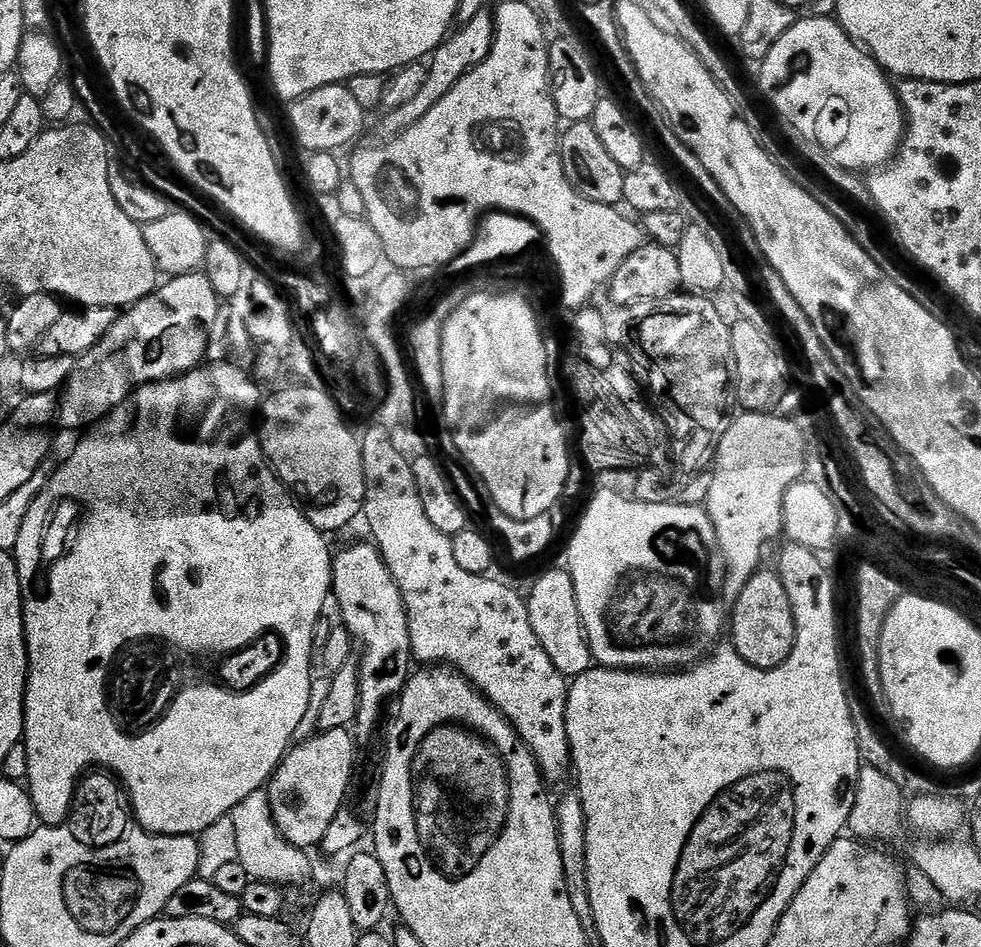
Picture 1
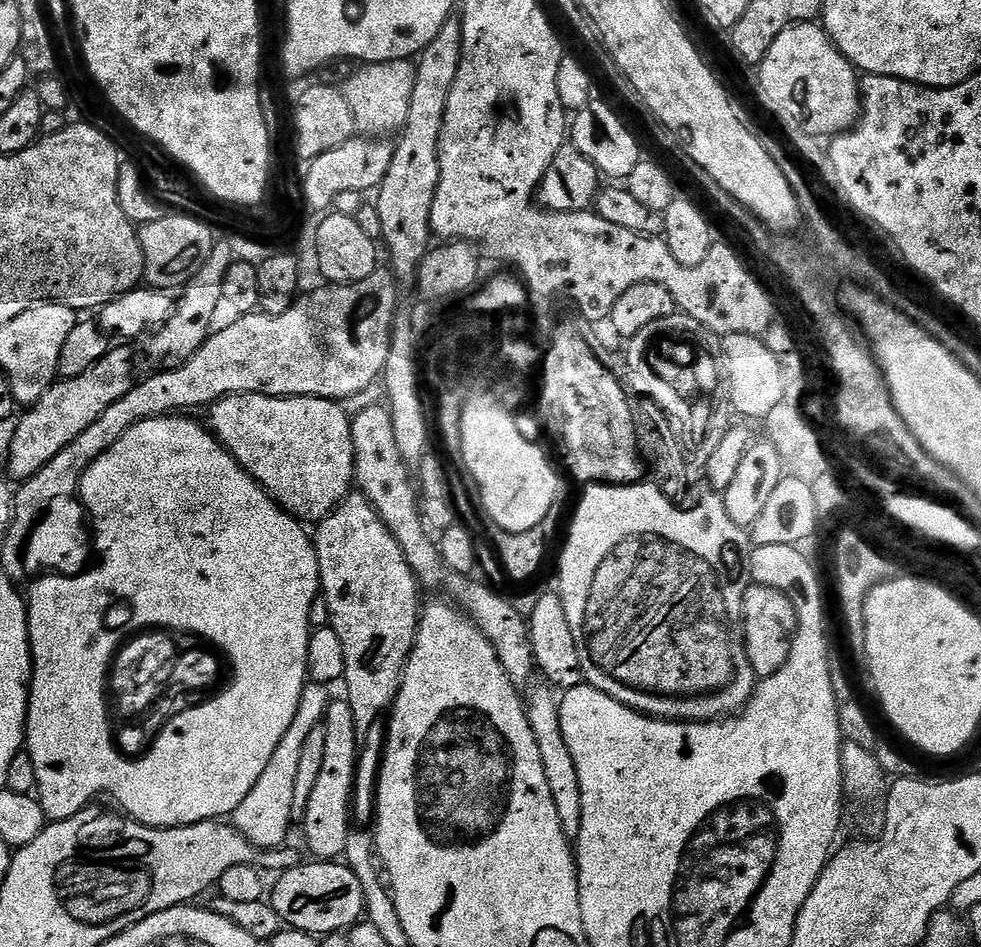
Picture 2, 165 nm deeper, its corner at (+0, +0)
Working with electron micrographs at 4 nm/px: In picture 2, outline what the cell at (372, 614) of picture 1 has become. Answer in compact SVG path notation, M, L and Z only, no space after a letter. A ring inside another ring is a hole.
M350 494L341 504L324 520L319 521L317 532L314 532L314 543L316 553L318 554L318 570L320 571L320 591L326 598L328 609L330 610L330 627L341 639L342 650L346 652L346 670L344 671L343 685L346 686L344 698L348 701L348 705L353 711L355 732L357 739L363 740L370 728L379 721L380 715L392 706L396 695L400 689L400 683L403 680L404 667L407 664L408 656L412 652L413 642L416 640L416 629L418 627L418 604L416 608L416 588L418 589L418 581L416 575L410 570L410 566L406 562L406 558L402 554L402 550L398 546L398 542L394 542L394 534L390 534L390 530L386 530L386 526L382 522L382 518L378 518L378 514L374 510L374 506L370 504L363 494Z

